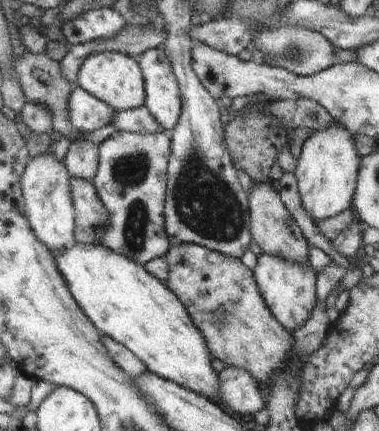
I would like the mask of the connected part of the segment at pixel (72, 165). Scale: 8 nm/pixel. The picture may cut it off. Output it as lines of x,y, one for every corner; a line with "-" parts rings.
73,141
63,165
70,176
93,181
99,162
99,146
91,141

